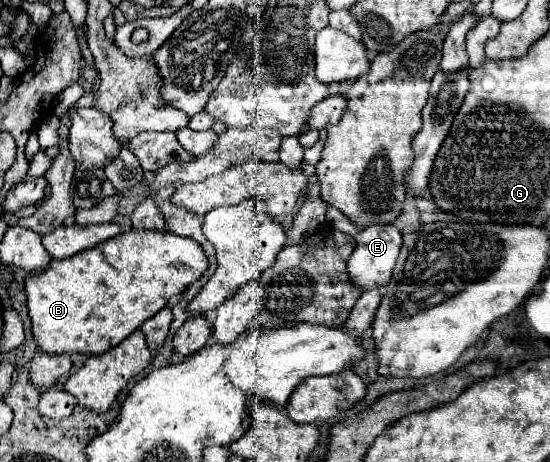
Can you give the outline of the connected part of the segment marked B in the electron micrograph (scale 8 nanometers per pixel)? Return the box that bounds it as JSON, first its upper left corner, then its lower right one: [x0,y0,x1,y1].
[26,229,208,355]

